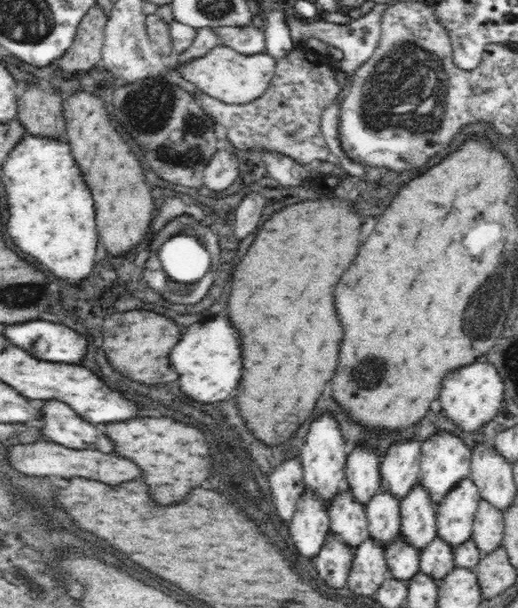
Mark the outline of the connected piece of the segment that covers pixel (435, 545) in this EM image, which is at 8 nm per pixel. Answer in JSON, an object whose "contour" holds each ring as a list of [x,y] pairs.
{"contour":[[[440,537],[421,550],[419,571],[442,580],[454,568],[454,547]]]}

